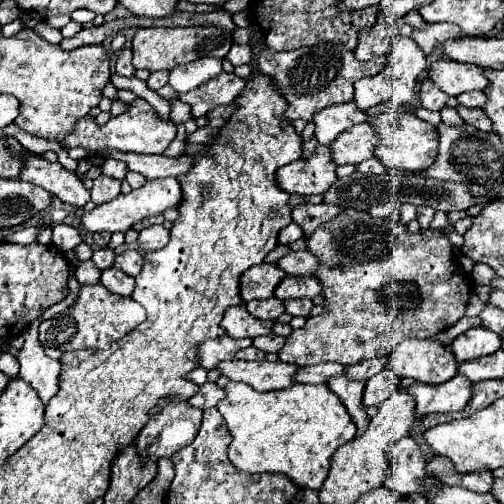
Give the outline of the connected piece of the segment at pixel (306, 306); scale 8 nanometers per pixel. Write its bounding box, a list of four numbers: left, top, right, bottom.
[284,300,312,316]

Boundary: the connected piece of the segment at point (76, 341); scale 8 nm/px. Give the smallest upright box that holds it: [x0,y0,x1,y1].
[40,284,146,352]

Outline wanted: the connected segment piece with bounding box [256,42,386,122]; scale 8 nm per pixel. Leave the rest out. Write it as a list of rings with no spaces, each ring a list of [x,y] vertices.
[[[322,42],[322,44],[310,46],[310,48],[298,48],[298,50],[290,50],[290,52],[274,52],[274,50],[268,50],[266,46],[260,46],[260,54],[256,56],[256,62],[264,74],[274,78],[282,96],[286,98],[286,104],[288,104],[286,118],[288,120],[302,118],[302,120],[310,122],[312,114],[316,114],[318,110],[322,110],[326,106],[340,104],[340,102],[352,102],[354,80],[358,80],[362,76],[378,74],[384,68],[386,58],[380,56],[380,58],[372,58],[368,62],[358,62],[354,58],[354,52],[348,50],[346,46]]]

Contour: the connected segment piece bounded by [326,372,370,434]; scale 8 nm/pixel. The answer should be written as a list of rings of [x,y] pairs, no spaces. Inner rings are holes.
[[[344,372],[344,374],[336,376],[336,378],[328,378],[326,384],[328,384],[328,388],[330,388],[334,394],[340,396],[340,400],[342,400],[342,404],[348,408],[348,412],[350,412],[354,424],[358,426],[358,434],[362,434],[362,432],[368,428],[368,424],[370,424],[370,420],[368,420],[368,416],[366,416],[366,406],[362,404],[362,392],[364,392],[366,382],[350,380],[350,378],[346,376],[346,372]]]

